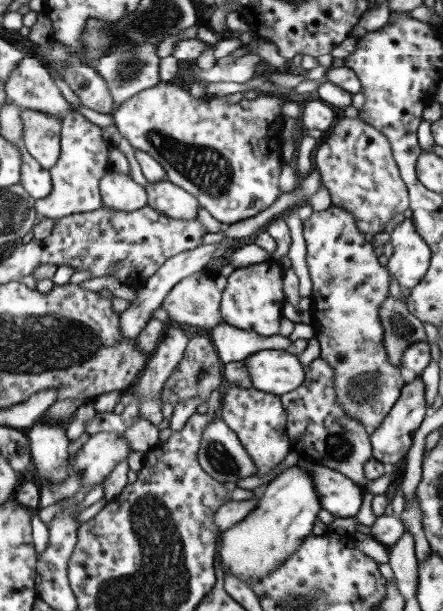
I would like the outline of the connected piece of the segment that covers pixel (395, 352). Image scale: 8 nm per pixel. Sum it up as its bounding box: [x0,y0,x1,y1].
[379,295,426,367]

